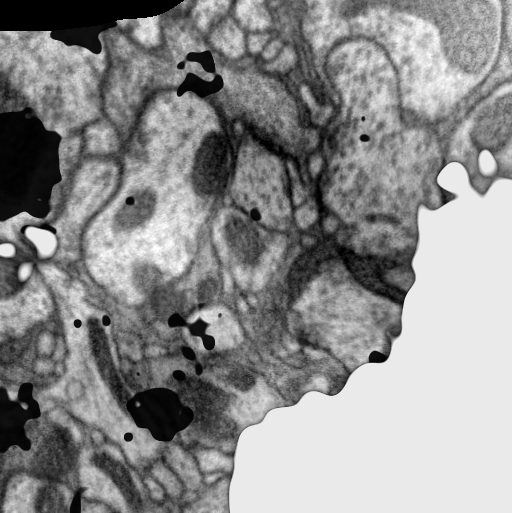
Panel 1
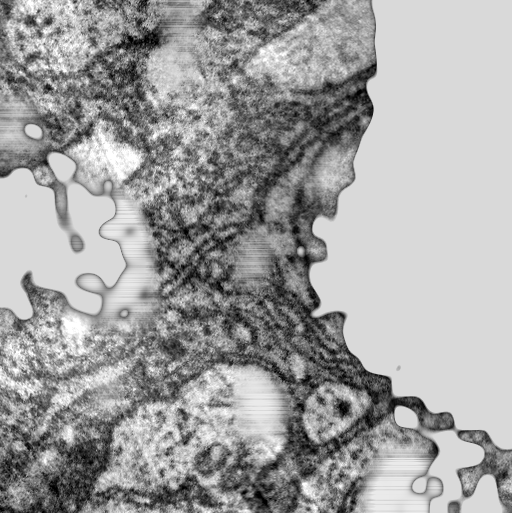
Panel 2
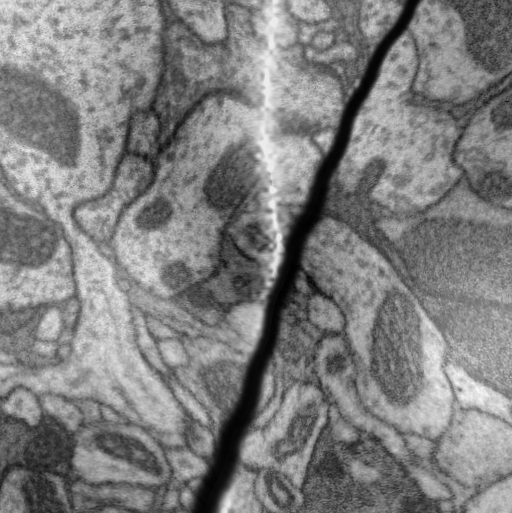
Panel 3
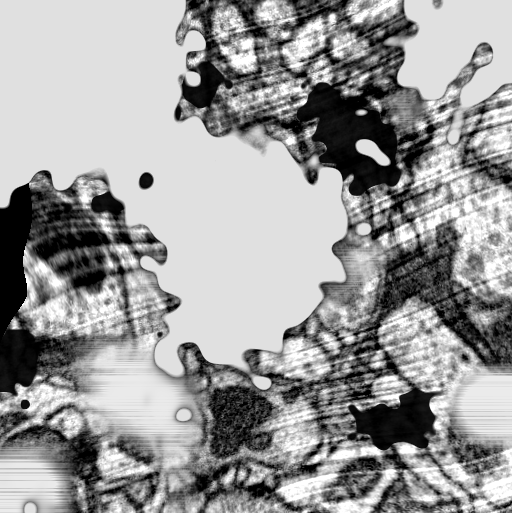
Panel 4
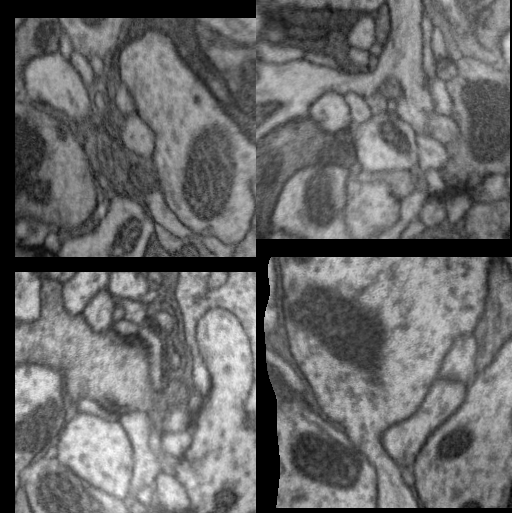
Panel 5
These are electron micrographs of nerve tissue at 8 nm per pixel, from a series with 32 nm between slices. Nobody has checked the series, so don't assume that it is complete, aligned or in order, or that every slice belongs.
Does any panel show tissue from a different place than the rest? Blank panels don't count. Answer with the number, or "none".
2

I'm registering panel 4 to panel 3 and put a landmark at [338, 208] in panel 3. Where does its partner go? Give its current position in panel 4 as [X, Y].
[424, 283]

